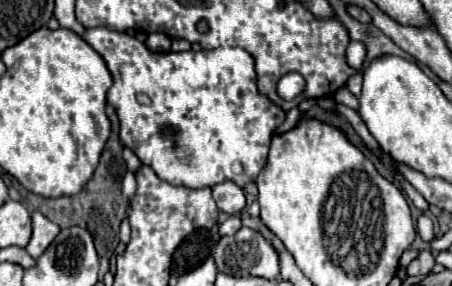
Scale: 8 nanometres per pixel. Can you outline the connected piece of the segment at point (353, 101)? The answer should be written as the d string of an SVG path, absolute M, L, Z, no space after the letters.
M343 86L335 92L334 99L338 103L344 104L354 110L358 110L358 99L346 88L346 86Z

